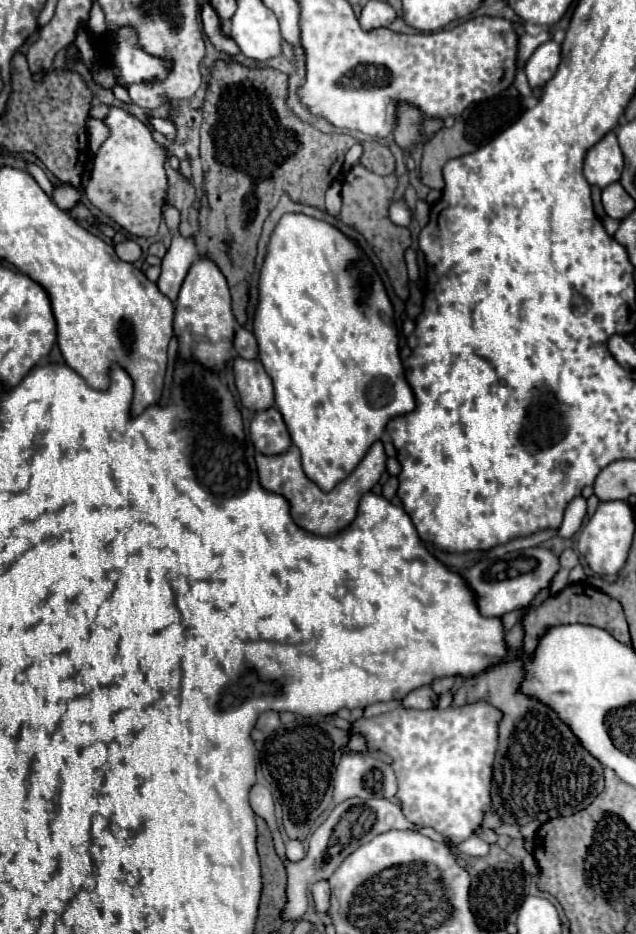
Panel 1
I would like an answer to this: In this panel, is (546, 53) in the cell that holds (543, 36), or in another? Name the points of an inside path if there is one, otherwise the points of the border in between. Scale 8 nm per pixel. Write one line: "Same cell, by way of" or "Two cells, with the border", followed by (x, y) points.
Two cells, with the border (522, 66), (527, 63), (532, 53), (541, 44), (553, 38)

